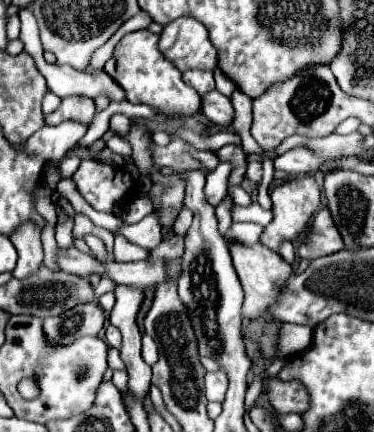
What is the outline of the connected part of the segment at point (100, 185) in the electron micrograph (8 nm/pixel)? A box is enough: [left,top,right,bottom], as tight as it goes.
[73,159,131,213]

